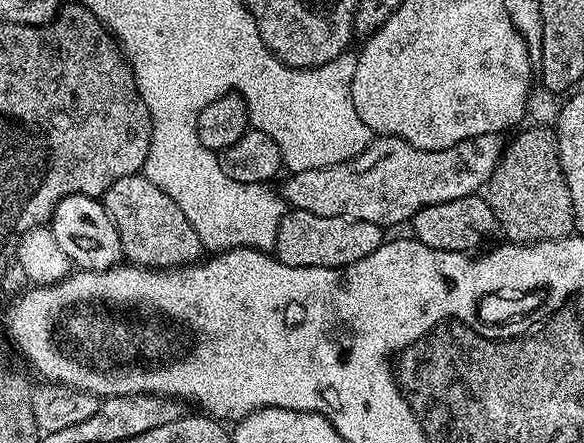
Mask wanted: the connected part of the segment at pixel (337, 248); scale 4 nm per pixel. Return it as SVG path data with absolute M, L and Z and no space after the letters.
M289 209L285 217L279 223L275 255L283 263L291 267L347 267L359 259L367 259L371 251L375 251L383 244L383 229L375 223L363 223L352 221L346 217L324 217L323 215L311 215L311 211L302 209Z

